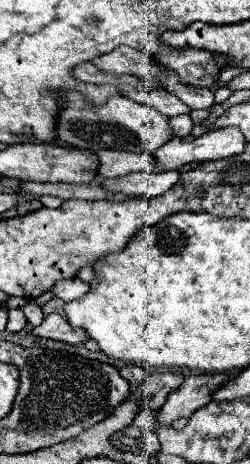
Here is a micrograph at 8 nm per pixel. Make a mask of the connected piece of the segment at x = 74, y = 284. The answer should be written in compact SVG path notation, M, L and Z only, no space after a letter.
M78 277L70 279L70 281L60 281L52 287L52 293L64 301L74 301L74 299L80 299L88 293L88 285L82 283Z

